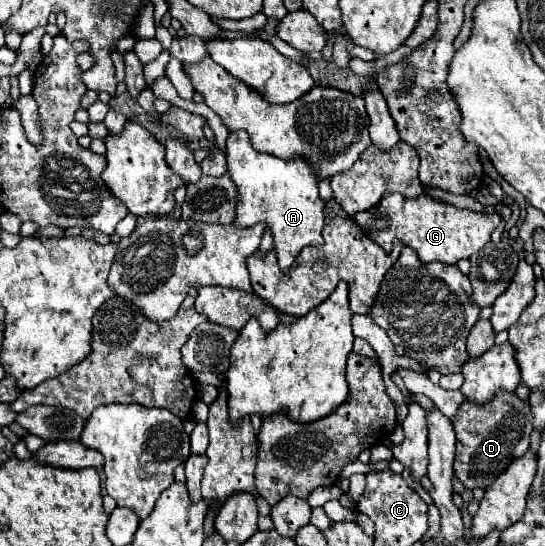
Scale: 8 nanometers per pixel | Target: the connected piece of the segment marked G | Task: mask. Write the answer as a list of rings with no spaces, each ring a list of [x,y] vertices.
[[[387,193],[381,197],[381,201],[375,207],[355,213],[353,221],[375,243],[379,243],[381,231],[393,233],[403,245],[411,247],[423,263],[439,261],[445,265],[455,265],[461,259],[469,259],[489,241],[491,233],[501,223],[501,215],[499,213],[485,215],[467,209],[455,209],[451,205],[433,201],[429,195],[405,199],[399,193]]]

